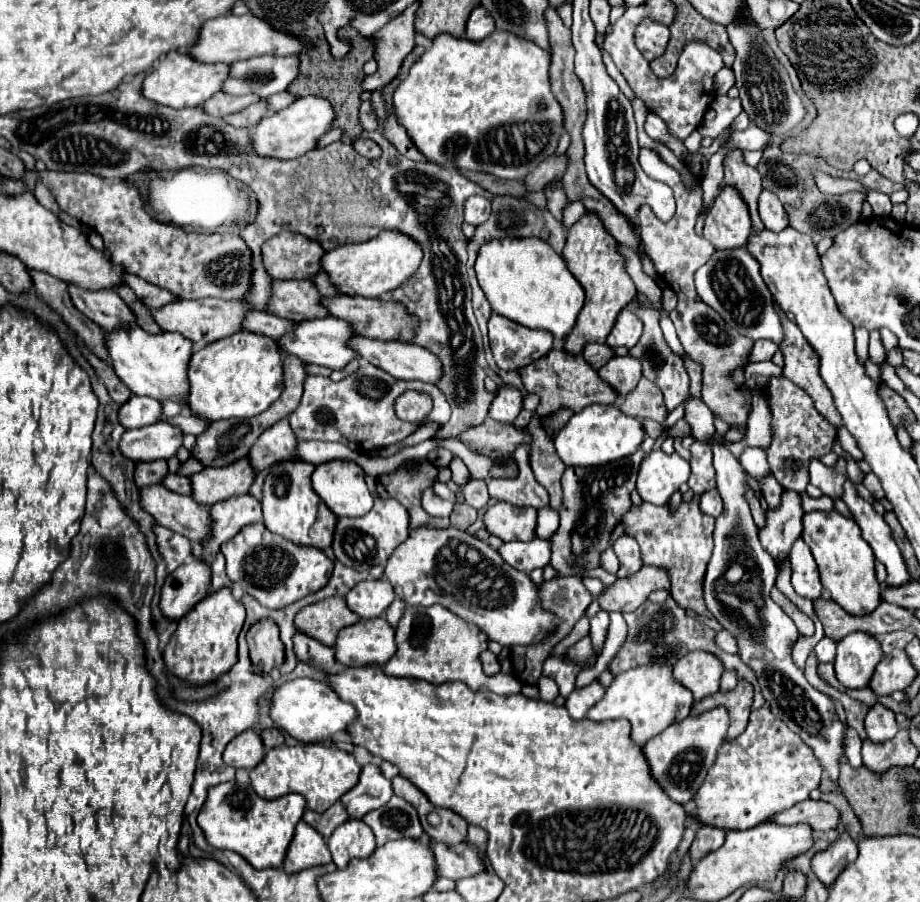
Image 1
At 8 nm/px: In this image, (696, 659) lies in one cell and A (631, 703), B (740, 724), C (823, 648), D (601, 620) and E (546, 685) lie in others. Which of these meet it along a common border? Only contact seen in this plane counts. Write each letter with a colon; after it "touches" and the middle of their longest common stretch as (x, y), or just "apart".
A: touches (682, 684)
B: touches (706, 696)
C: apart
D: apart
E: apart

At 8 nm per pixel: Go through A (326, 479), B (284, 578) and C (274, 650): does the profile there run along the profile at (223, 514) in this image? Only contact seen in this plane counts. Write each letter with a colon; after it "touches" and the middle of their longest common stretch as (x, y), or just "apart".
A: apart
B: touches (238, 532)
C: apart

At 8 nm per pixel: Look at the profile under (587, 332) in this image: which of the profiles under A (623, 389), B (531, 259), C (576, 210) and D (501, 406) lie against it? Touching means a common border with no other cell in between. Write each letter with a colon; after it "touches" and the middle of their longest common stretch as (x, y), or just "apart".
A: apart
B: touches (584, 293)
C: touches (576, 221)
D: apart

